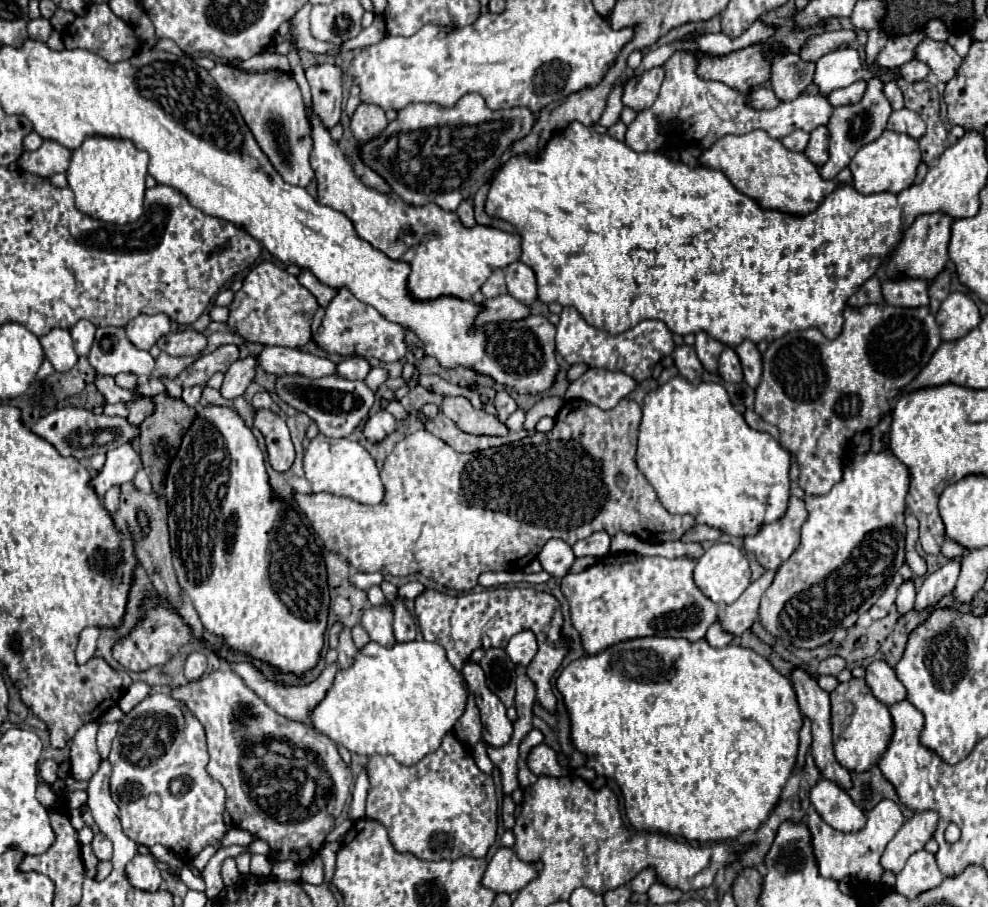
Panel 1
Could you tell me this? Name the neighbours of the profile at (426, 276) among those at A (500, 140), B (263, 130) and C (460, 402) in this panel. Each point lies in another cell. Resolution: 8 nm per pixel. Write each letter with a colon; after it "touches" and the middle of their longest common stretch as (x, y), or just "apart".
A: touches (421, 204)
B: touches (311, 146)
C: apart

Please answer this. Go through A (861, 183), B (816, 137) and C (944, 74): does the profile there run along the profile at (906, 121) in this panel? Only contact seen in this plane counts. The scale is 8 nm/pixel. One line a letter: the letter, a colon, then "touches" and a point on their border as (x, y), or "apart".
A: touches (902, 133)
B: apart
C: apart

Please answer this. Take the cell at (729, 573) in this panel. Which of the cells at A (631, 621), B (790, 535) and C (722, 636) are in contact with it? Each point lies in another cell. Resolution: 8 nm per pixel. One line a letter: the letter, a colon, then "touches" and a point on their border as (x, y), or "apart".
A: touches (701, 589)
B: touches (744, 550)
C: apart

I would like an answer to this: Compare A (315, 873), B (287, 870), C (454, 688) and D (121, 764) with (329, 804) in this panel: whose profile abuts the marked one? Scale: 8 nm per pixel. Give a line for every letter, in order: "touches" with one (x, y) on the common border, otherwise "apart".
A: touches (311, 856)
B: touches (287, 860)
C: touches (324, 734)
D: touches (206, 745)

